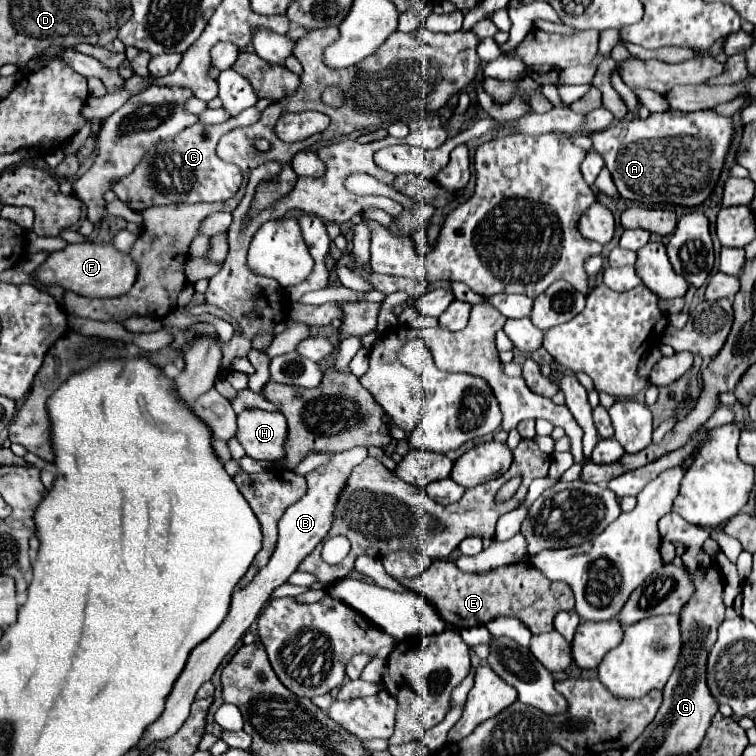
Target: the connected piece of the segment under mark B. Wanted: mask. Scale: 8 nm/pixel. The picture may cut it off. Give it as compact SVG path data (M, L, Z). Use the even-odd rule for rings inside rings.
M355 447L343 453L333 453L329 457L329 461L317 469L313 469L311 473L305 475L307 479L307 493L293 503L291 507L285 509L283 517L279 519L279 541L277 547L269 559L269 563L253 577L253 581L245 587L245 589L235 589L233 591L233 599L231 599L231 609L225 617L225 621L221 623L219 631L215 631L215 635L211 635L211 639L205 639L203 643L199 643L199 647L195 647L195 651L191 651L189 661L183 669L183 673L179 675L179 679L175 681L173 691L167 697L165 703L165 711L161 713L161 717L149 725L147 735L151 741L159 741L159 739L167 739L171 735L177 733L177 729L185 723L185 719L189 717L189 707L195 701L195 693L197 689L209 681L213 677L213 673L217 671L217 667L221 665L221 661L225 659L225 655L237 645L237 641L247 633L247 629L253 625L253 621L259 617L261 609L271 601L271 593L287 583L287 579L291 577L291 573L297 571L299 563L315 549L315 545L319 541L323 541L331 529L333 523L333 511L335 511L335 503L343 491L343 487L347 485L347 479L351 475L351 469L355 465L359 465L363 459L367 457L367 449L365 447Z

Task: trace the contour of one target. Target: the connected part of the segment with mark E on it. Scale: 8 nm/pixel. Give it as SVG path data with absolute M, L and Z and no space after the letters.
M433 559L431 565L417 577L399 579L399 583L419 593L435 607L435 611L447 625L459 629L485 625L497 617L515 617L523 625L527 625L533 635L539 635L553 631L553 617L559 611L571 611L575 607L573 591L565 583L549 581L531 563L503 565L489 573L469 575L459 571L459 567L455 567L455 561L451 559Z

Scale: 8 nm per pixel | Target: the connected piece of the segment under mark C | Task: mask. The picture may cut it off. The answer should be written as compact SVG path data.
M257 107L245 109L241 115L231 117L221 125L193 125L181 131L163 143L157 143L155 149L139 161L131 175L123 179L113 179L111 189L117 199L121 199L129 209L143 211L155 205L175 205L175 203L199 203L199 201L225 201L239 191L243 181L243 171L239 167L221 161L215 155L215 145L223 133L235 127L247 127L259 121L261 111Z

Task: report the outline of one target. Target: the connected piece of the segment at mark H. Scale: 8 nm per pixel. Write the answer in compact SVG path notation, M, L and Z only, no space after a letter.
M243 411L237 417L237 441L245 447L247 455L261 461L283 459L287 423L281 413Z

